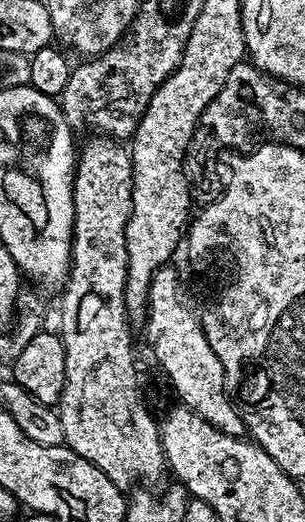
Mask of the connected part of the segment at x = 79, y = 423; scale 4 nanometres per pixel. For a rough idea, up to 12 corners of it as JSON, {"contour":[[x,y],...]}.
{"contour":[[128,148],[75,164],[63,441],[113,485],[168,470],[125,309]]}

